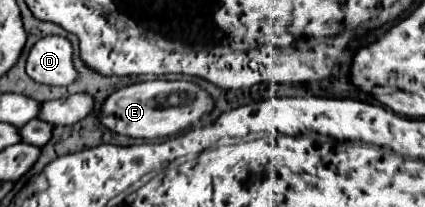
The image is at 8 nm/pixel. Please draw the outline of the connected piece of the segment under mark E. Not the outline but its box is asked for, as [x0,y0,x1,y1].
[97,80,211,138]

